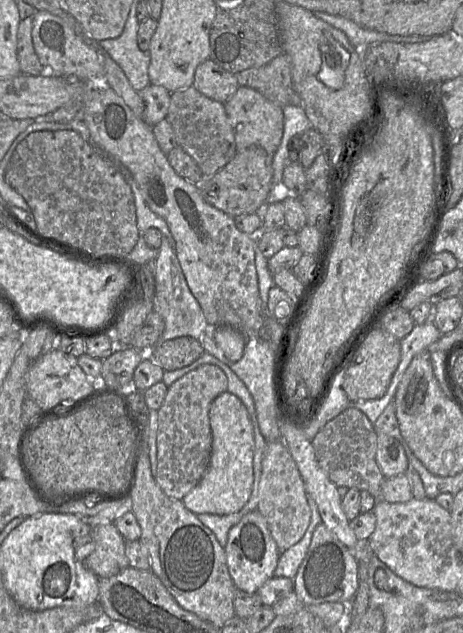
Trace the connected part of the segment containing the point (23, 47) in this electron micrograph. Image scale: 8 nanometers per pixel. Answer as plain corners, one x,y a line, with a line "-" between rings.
33,16
22,19
17,33
17,58
20,72
24,75
41,75
45,67
41,64
32,40

